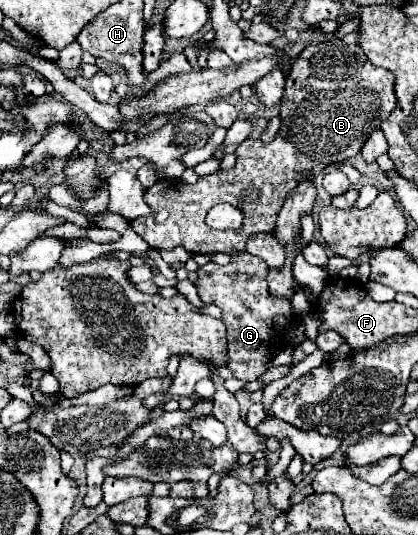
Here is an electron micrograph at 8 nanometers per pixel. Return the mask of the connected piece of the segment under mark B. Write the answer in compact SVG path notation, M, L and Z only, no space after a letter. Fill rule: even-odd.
M330 40L306 46L286 74L280 134L268 144L252 138L244 140L236 148L238 162L232 170L202 176L196 184L174 178L158 180L146 190L144 200L154 212L168 210L168 220L158 224L154 216L146 216L130 224L150 248L158 250L172 250L176 246L184 246L192 254L232 254L234 250L244 250L250 234L274 232L278 212L288 192L300 182L302 170L316 176L322 168L360 154L368 134L388 118L392 108L396 108L394 74L372 66L358 44L350 46L342 40ZM220 202L232 202L232 206L242 210L244 222L238 230L212 230L204 224L206 212Z

